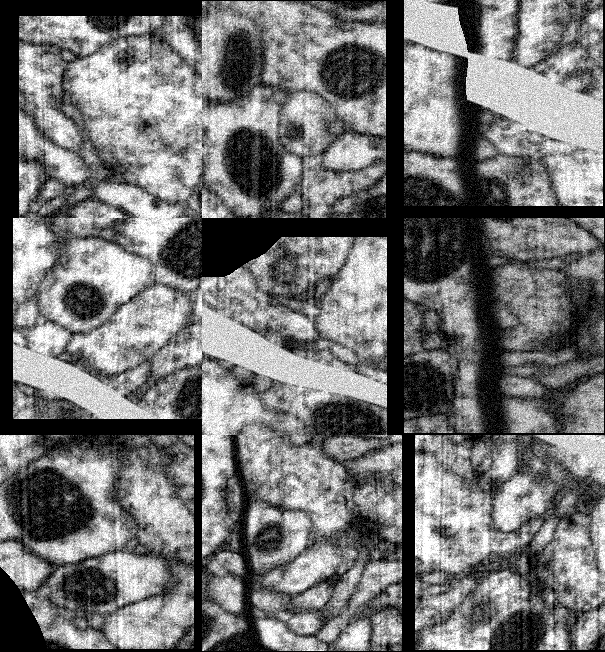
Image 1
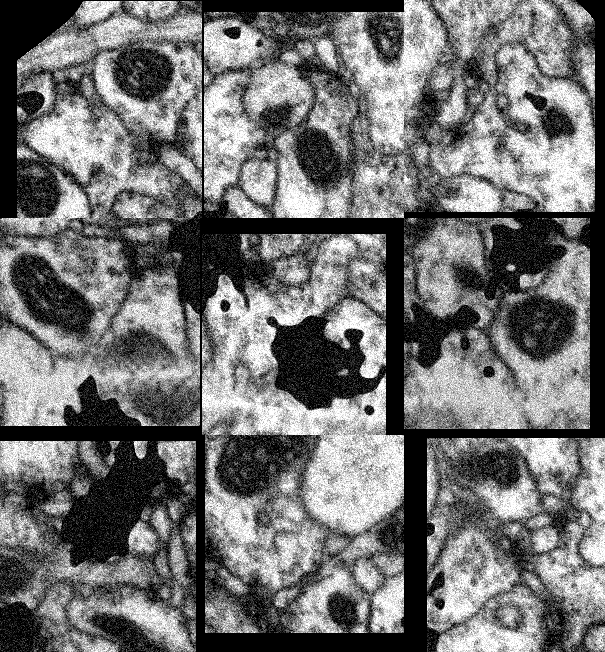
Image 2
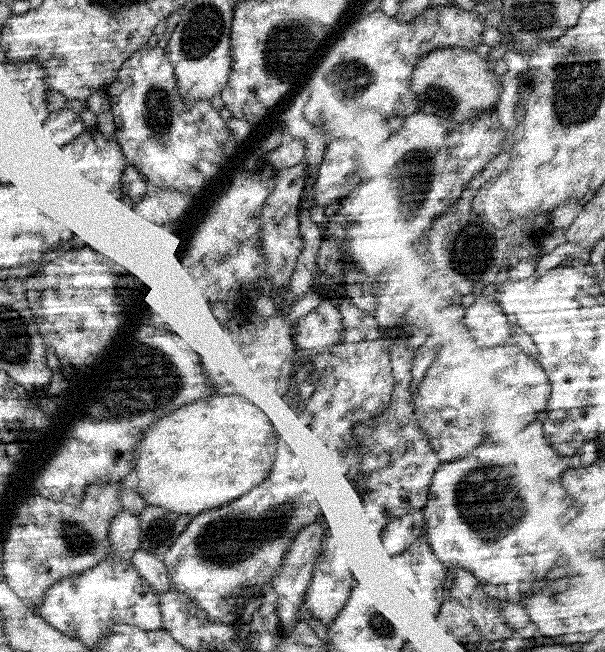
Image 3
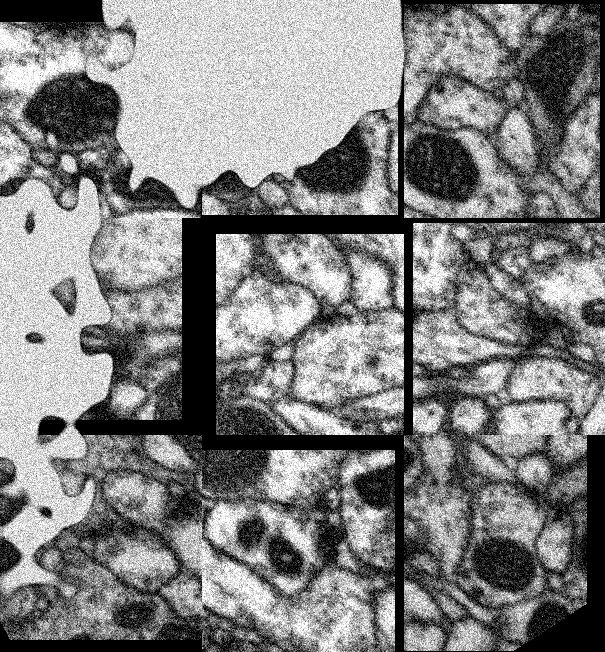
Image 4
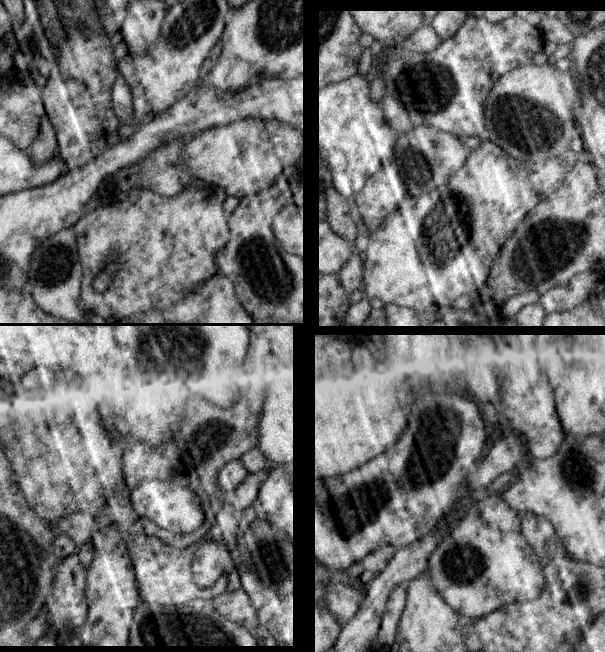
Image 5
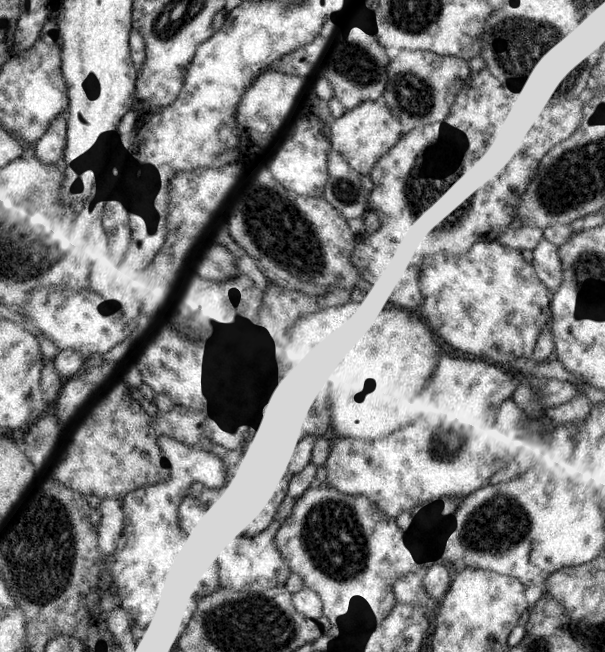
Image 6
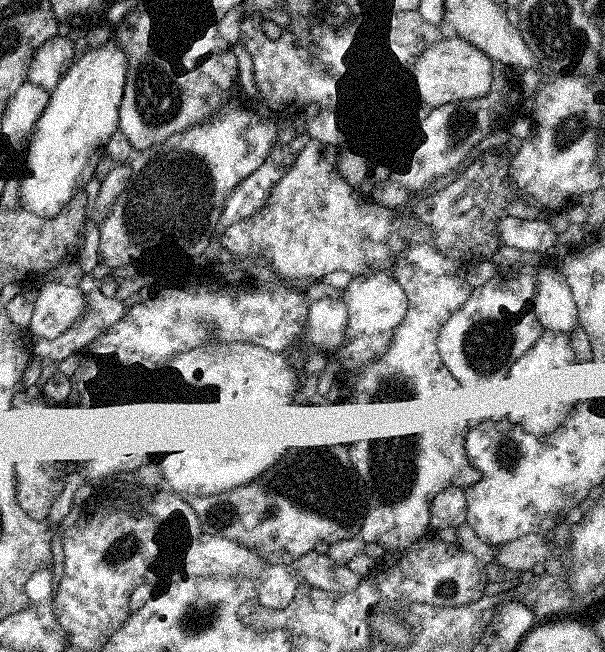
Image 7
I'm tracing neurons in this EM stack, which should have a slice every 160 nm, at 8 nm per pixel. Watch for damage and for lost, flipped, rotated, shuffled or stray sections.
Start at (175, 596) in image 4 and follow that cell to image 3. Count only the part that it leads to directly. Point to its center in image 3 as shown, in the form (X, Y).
(63, 128)

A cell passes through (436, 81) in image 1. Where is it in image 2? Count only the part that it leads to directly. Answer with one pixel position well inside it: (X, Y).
(361, 472)

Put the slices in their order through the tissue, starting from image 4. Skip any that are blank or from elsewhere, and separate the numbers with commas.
4, 7, 2, 3, 1, 5, 6

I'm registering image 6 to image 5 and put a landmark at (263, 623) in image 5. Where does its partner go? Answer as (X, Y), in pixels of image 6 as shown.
(335, 610)

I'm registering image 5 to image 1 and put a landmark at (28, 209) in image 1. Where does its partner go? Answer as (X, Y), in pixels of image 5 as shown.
(114, 94)

